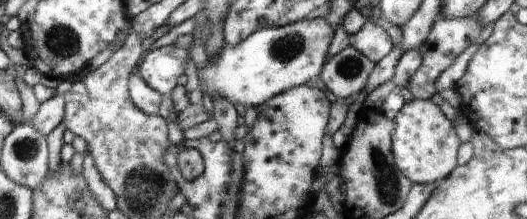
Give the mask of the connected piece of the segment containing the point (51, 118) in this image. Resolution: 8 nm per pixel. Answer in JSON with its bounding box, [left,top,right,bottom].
[31,79,71,137]

